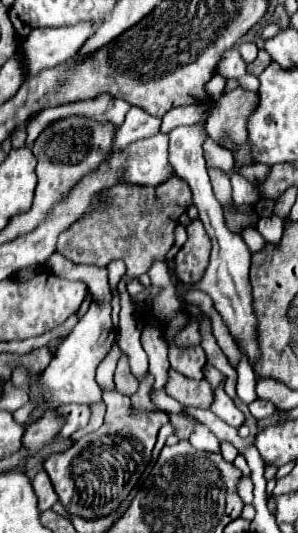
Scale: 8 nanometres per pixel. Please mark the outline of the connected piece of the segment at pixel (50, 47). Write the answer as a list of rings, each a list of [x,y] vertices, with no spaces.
[[[74,24],[62,28],[36,28],[24,40],[24,68],[36,74],[46,68],[54,68],[78,54],[84,42],[94,34],[96,24]]]

